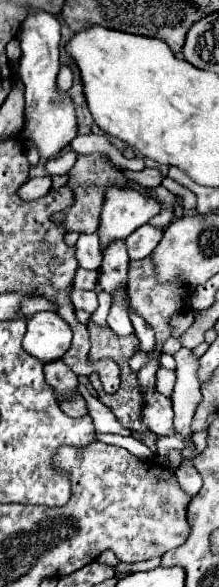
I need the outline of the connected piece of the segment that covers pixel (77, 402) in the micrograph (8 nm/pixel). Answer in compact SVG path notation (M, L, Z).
M79 393L73 395L73 399L69 401L59 401L59 406L61 411L69 417L83 417L87 413L87 405Z

